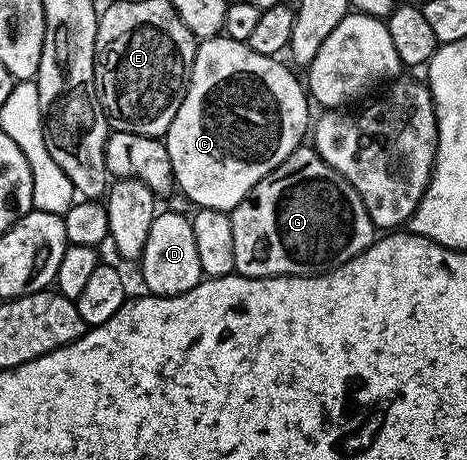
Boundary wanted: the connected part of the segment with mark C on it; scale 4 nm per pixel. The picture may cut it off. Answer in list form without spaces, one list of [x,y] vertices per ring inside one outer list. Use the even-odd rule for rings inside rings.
[[[226,35],[208,37],[196,44],[193,67],[191,68],[190,77],[187,78],[187,90],[183,96],[183,102],[181,107],[177,107],[177,115],[173,115],[173,123],[167,128],[165,134],[165,144],[169,151],[169,163],[173,167],[173,175],[175,176],[174,184],[192,201],[192,206],[201,209],[222,209],[224,211],[235,209],[237,203],[241,203],[241,199],[245,199],[245,195],[249,195],[249,191],[253,186],[261,183],[261,179],[265,179],[265,175],[269,175],[277,166],[285,163],[285,159],[289,159],[289,155],[293,150],[304,144],[306,137],[303,136],[306,133],[308,136],[309,122],[313,117],[313,112],[311,113],[312,106],[309,104],[309,94],[304,82],[300,78],[298,81],[281,62],[282,60],[279,57],[257,55],[257,51],[253,51],[247,46],[247,42],[234,41],[233,38]]]

